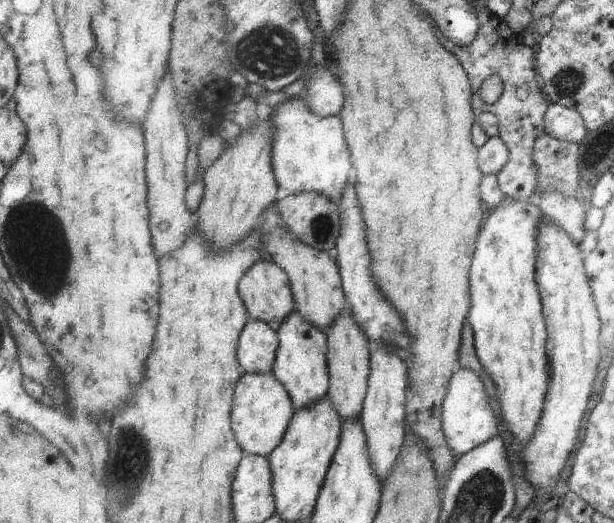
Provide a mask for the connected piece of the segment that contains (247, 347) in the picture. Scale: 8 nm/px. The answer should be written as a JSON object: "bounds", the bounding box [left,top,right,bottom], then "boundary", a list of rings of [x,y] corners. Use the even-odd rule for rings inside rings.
{"bounds":[239,316,280,374],"boundary":[[[249,316],[239,341],[241,366],[251,374],[273,373],[279,345],[280,338],[275,326]]]}

